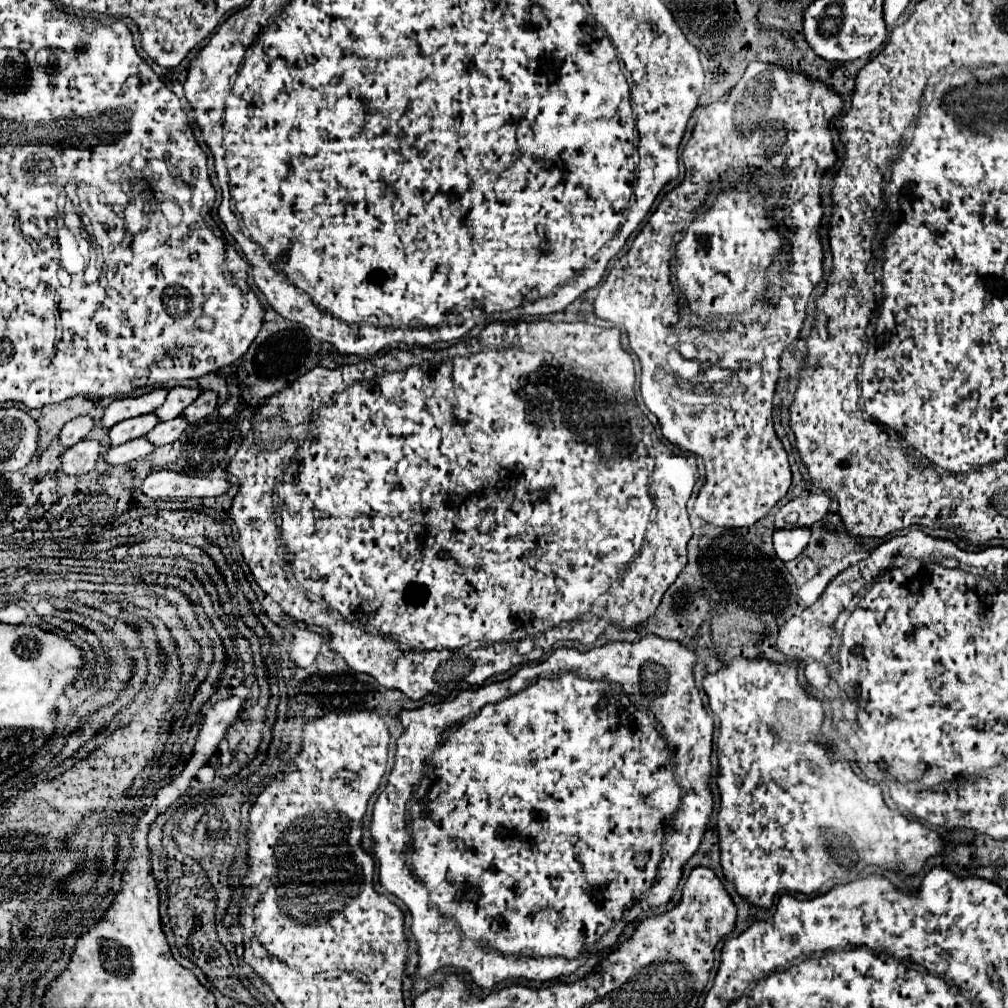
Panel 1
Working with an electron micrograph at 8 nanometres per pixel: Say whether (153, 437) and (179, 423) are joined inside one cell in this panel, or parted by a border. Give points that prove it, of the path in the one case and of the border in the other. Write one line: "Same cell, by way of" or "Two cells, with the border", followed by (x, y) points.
Same cell, by way of (161, 428)

